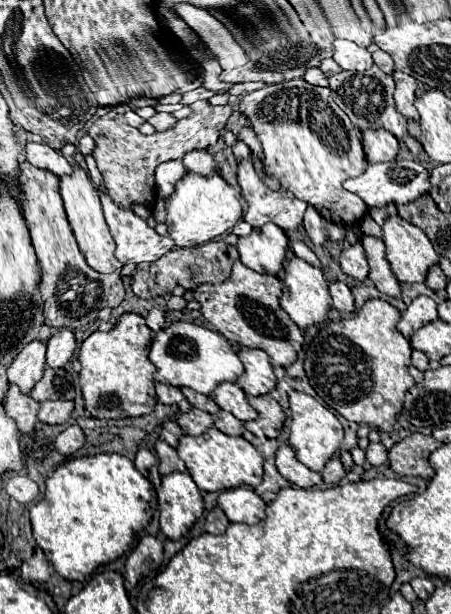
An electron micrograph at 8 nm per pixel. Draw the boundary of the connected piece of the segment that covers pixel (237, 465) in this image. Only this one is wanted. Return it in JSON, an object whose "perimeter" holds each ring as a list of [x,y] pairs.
{"perimeter":[[[210,428],[202,436],[182,436],[178,456],[186,464],[188,474],[202,492],[222,492],[238,486],[258,486],[262,482],[264,458],[242,436],[222,434],[218,428]]]}

